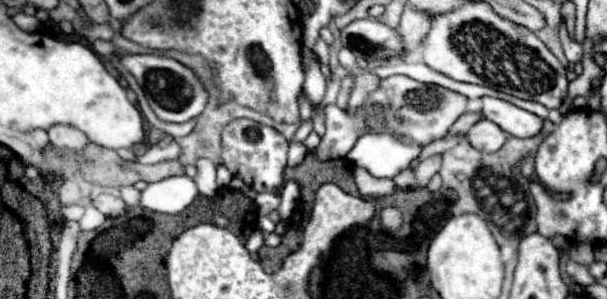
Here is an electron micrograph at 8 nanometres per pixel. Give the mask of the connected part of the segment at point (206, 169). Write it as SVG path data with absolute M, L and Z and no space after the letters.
M198 159L196 163L198 167L198 175L196 175L196 185L200 189L200 193L208 199L216 197L216 191L218 191L218 185L216 185L216 167L208 161L208 159Z

